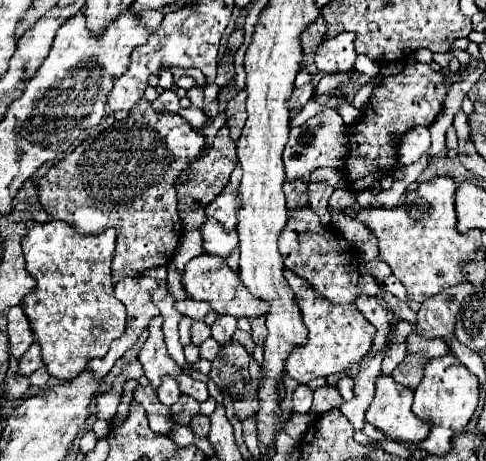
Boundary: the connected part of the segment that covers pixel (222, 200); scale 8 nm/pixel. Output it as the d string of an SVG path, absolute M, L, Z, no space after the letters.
M237 164L225 190L219 194L219 198L215 198L215 202L211 202L211 206L207 206L205 218L215 218L223 226L223 230L235 230L235 226L237 226L239 178L241 178L241 170Z

